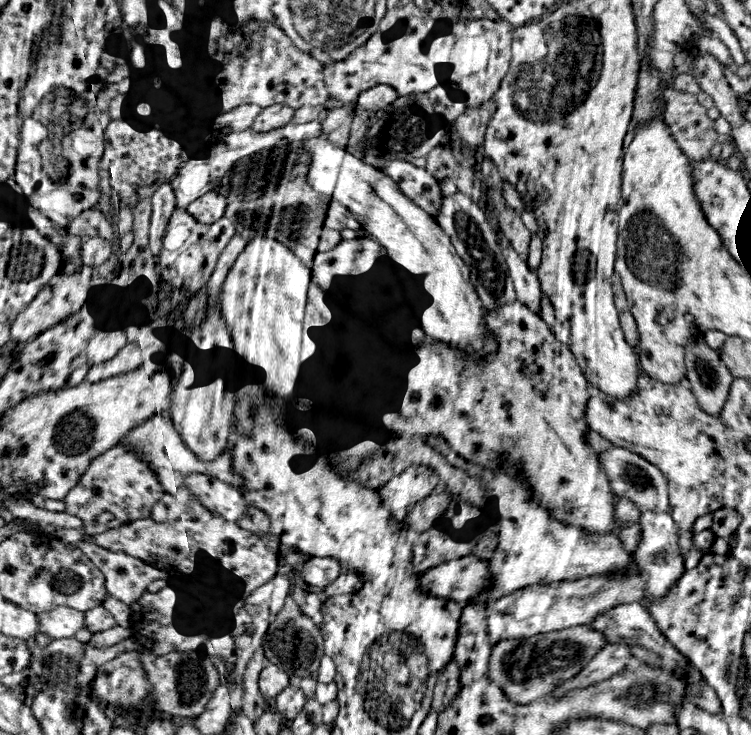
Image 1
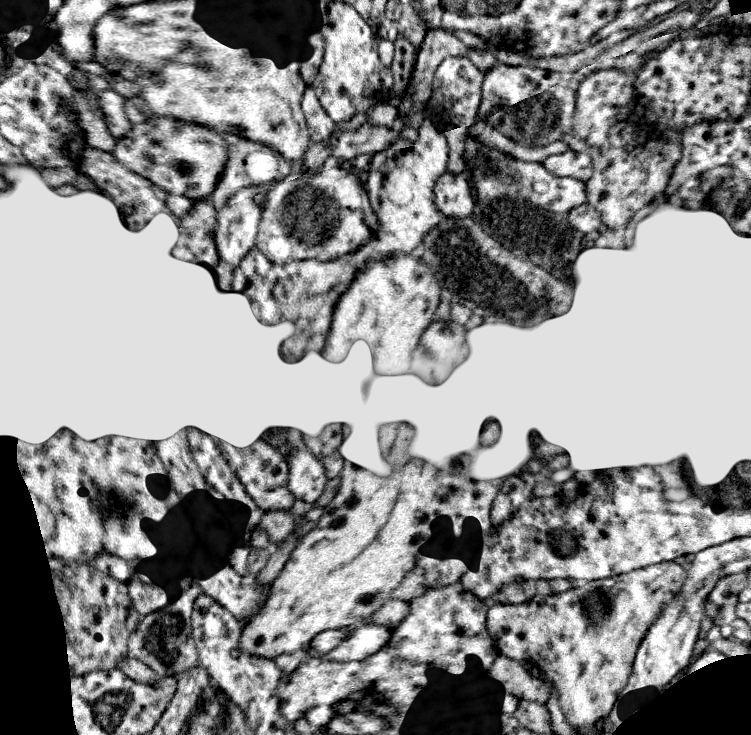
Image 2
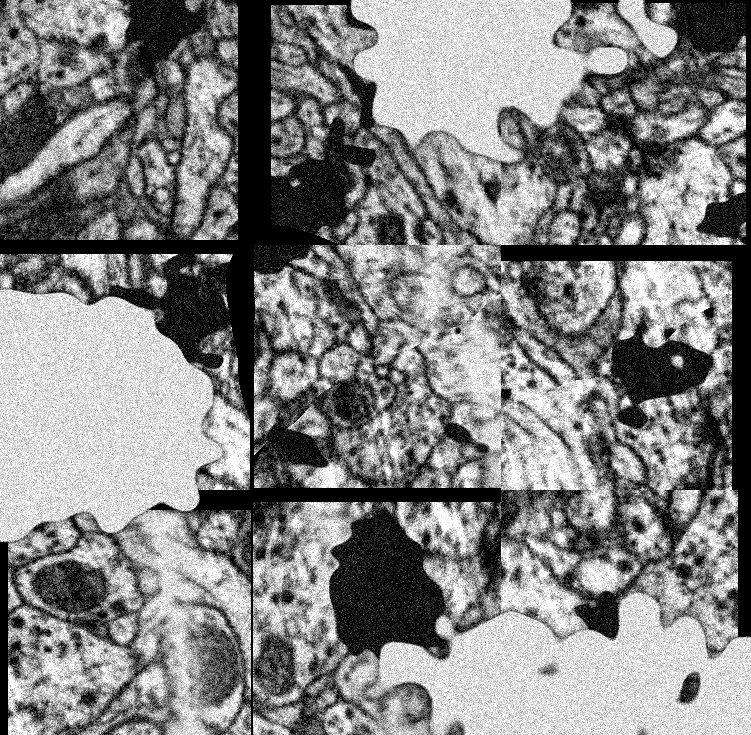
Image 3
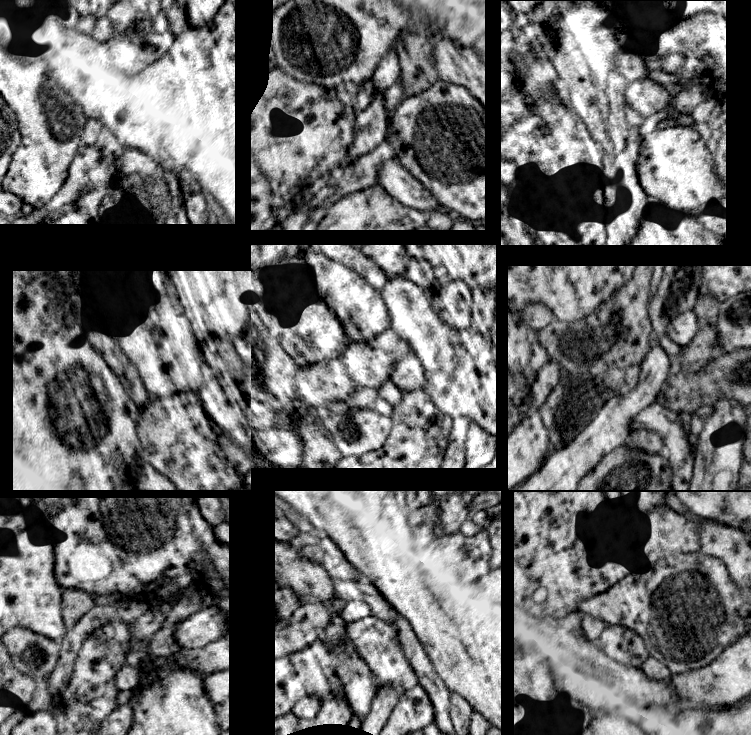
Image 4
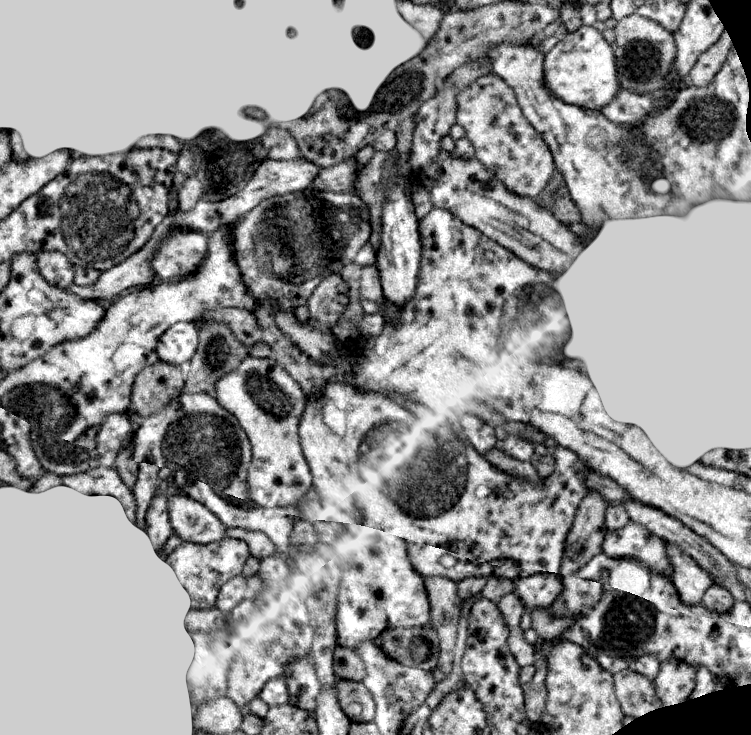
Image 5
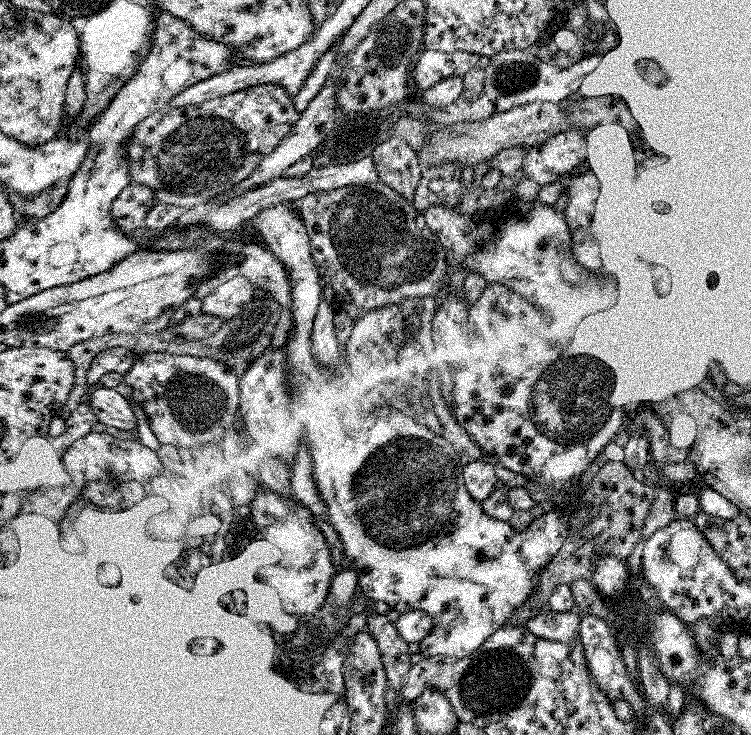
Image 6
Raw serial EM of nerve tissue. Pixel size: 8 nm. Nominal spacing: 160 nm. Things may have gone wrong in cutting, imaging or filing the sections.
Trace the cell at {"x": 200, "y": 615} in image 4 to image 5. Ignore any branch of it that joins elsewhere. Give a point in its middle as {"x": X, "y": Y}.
{"x": 537, "y": 591}

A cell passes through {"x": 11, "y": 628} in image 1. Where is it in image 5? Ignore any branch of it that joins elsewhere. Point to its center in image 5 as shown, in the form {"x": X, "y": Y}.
{"x": 221, "y": 717}

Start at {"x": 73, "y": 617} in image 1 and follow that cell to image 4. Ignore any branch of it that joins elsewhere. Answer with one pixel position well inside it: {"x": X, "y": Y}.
{"x": 372, "y": 363}

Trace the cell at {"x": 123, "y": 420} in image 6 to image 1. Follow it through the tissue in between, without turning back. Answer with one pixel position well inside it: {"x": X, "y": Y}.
{"x": 221, "y": 500}

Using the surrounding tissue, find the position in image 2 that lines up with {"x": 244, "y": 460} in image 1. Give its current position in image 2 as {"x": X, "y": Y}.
{"x": 274, "y": 281}

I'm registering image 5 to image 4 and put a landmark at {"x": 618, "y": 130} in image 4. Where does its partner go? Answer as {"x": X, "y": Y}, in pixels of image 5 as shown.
{"x": 520, "y": 55}

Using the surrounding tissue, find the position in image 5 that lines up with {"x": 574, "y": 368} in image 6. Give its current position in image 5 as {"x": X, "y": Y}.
{"x": 527, "y": 301}

